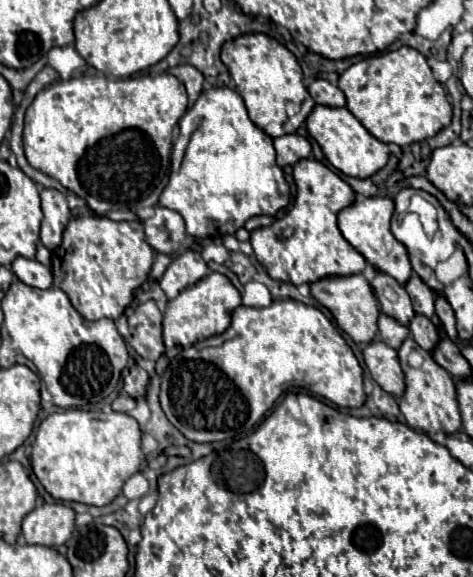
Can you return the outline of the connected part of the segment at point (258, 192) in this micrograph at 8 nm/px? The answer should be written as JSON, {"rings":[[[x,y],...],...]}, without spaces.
{"rings":[[[208,88],[196,104],[178,122],[178,140],[172,150],[172,174],[166,188],[160,194],[160,206],[180,212],[186,232],[196,240],[208,236],[234,234],[252,216],[276,216],[288,206],[290,188],[284,180],[284,172],[276,164],[276,150],[272,138],[260,130],[248,116],[242,96],[232,88]]]}

